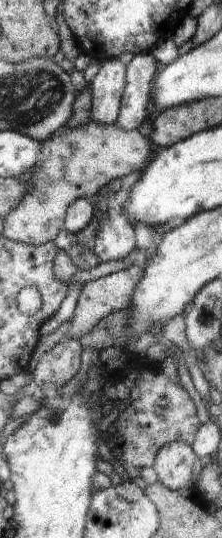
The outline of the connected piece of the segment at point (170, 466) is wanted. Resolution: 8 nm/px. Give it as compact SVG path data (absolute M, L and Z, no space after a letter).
M176 441L159 452L154 469L161 484L177 491L185 483L190 483L190 487L193 485L191 480L193 463L195 463L195 453L190 445Z

